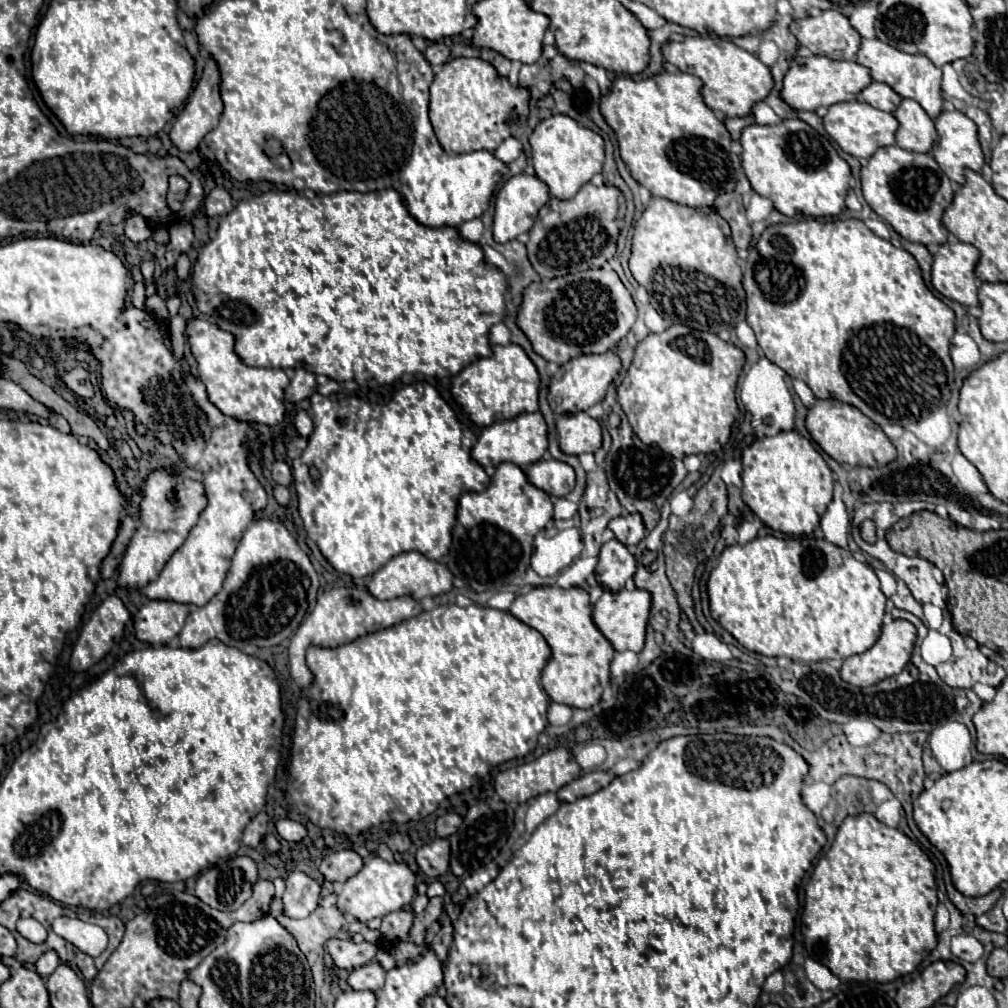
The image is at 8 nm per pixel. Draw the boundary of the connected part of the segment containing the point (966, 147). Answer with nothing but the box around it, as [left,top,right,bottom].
[930,110,984,186]

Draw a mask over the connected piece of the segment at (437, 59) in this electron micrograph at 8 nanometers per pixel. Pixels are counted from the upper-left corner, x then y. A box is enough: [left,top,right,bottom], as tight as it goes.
[424,42,450,66]

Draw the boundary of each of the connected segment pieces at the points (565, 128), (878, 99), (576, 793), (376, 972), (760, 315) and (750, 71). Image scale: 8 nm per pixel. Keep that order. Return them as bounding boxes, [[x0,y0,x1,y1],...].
[[530,114,604,200],[862,82,902,112],[558,770,614,802],[348,962,386,992],[742,218,956,428],[664,36,774,118]]

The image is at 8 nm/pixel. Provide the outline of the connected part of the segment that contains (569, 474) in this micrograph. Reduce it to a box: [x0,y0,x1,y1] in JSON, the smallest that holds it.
[526,460,576,496]

